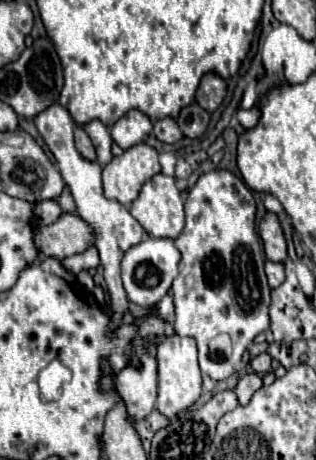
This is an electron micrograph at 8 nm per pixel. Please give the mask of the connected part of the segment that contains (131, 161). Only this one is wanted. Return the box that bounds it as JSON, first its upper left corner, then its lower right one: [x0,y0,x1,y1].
[104,142,162,204]

